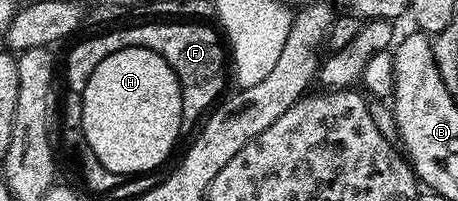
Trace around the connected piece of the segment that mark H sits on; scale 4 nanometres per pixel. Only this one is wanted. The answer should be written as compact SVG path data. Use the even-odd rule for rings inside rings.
M124 48L102 60L81 95L81 131L99 164L122 176L145 174L149 166L163 165L183 127L181 96L171 64L147 48Z

